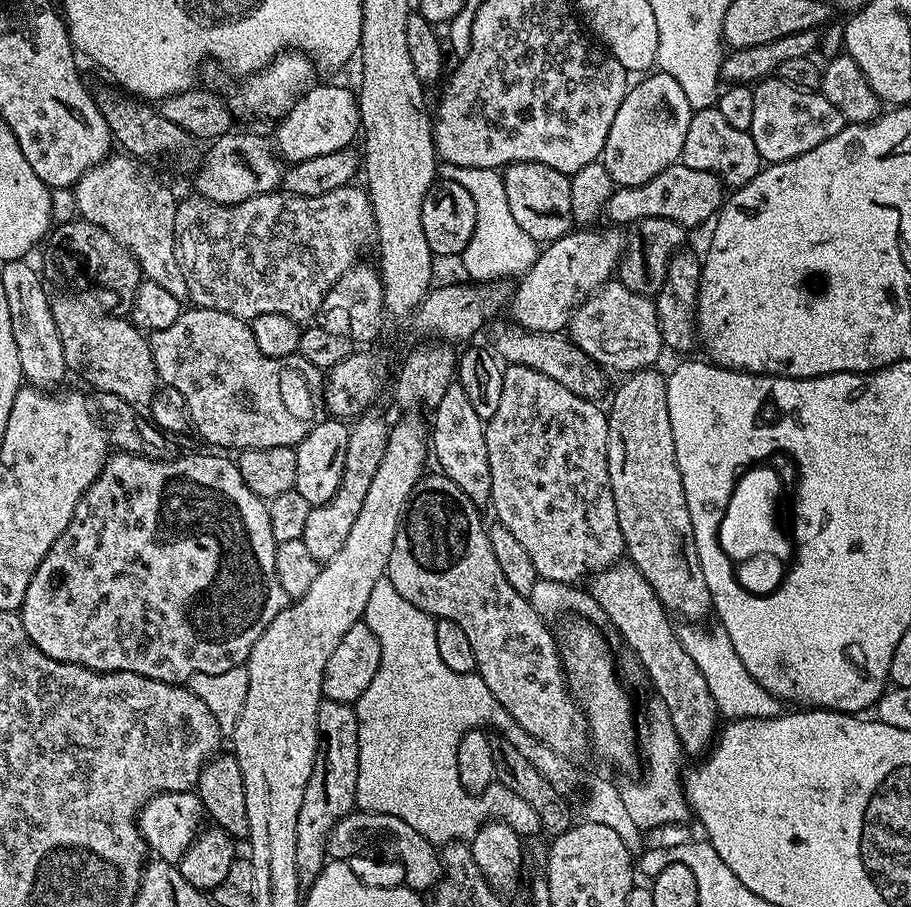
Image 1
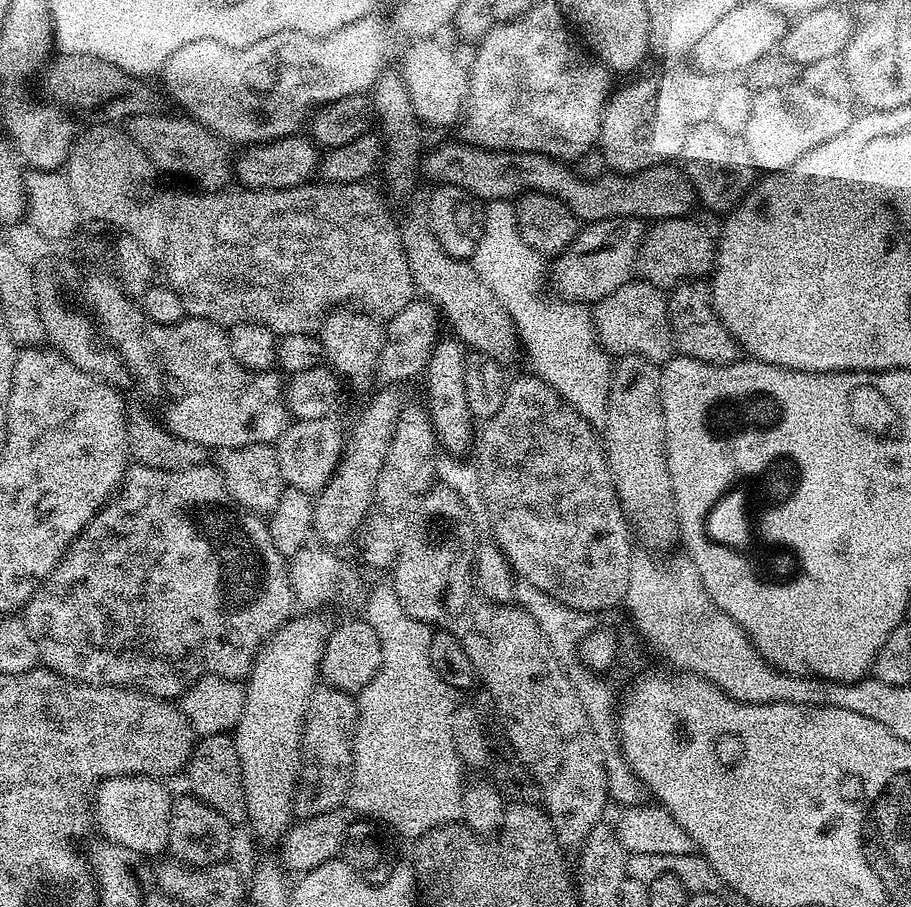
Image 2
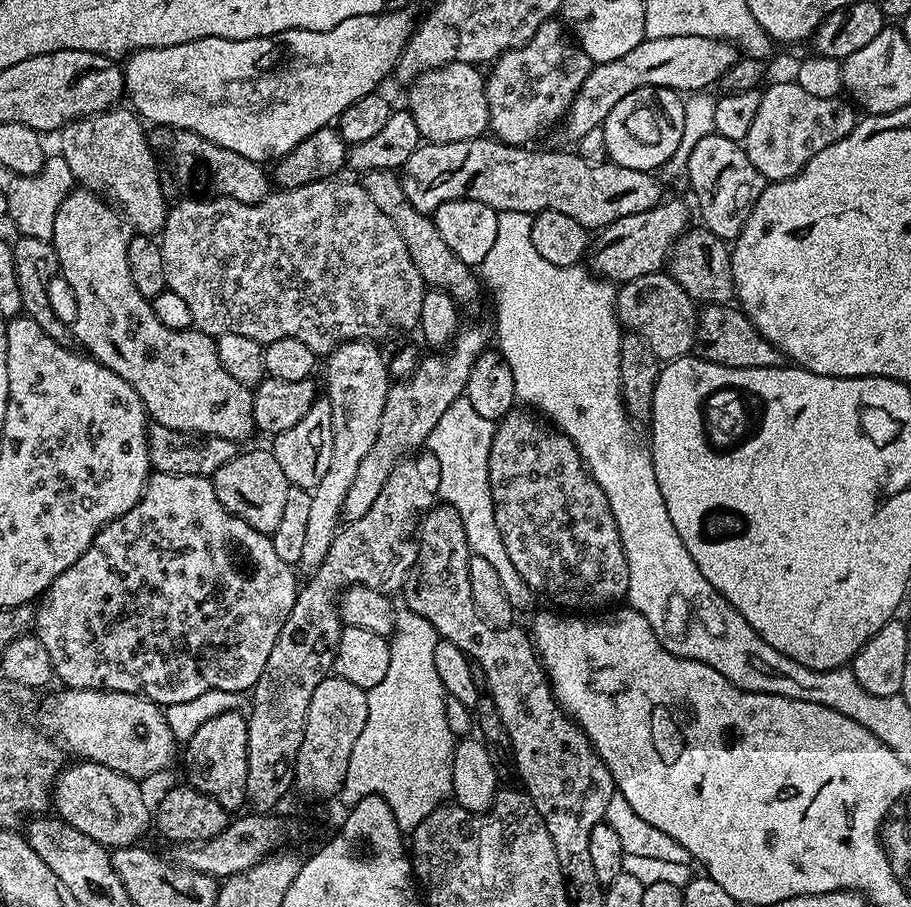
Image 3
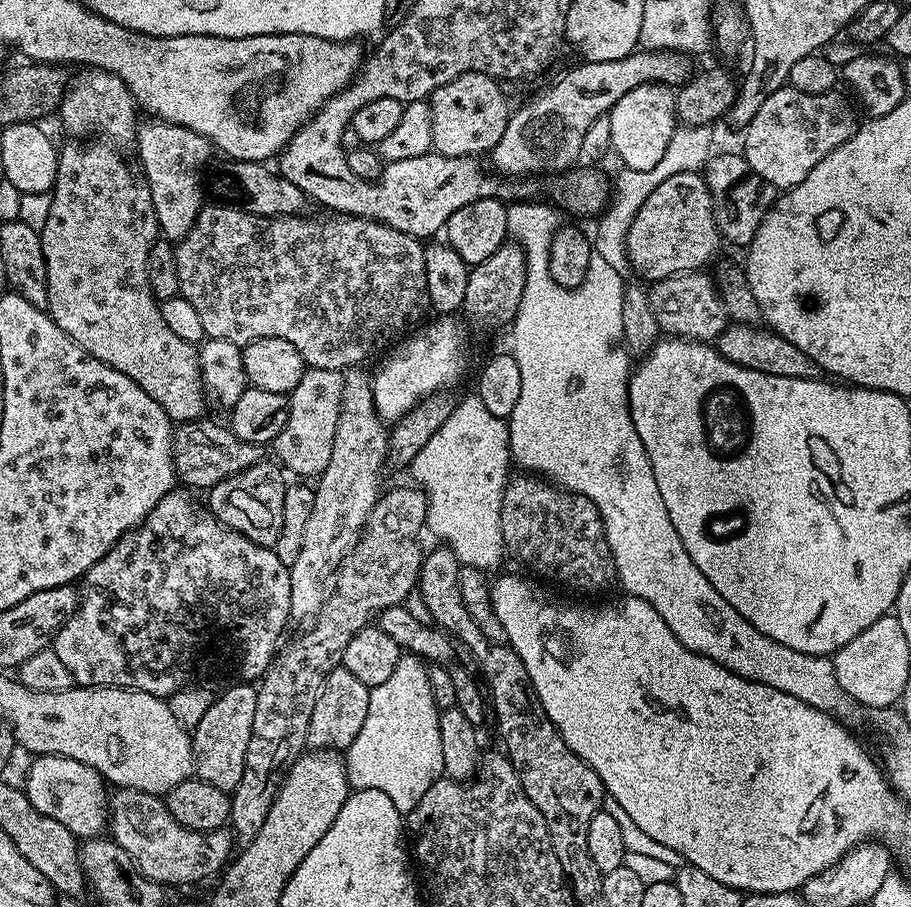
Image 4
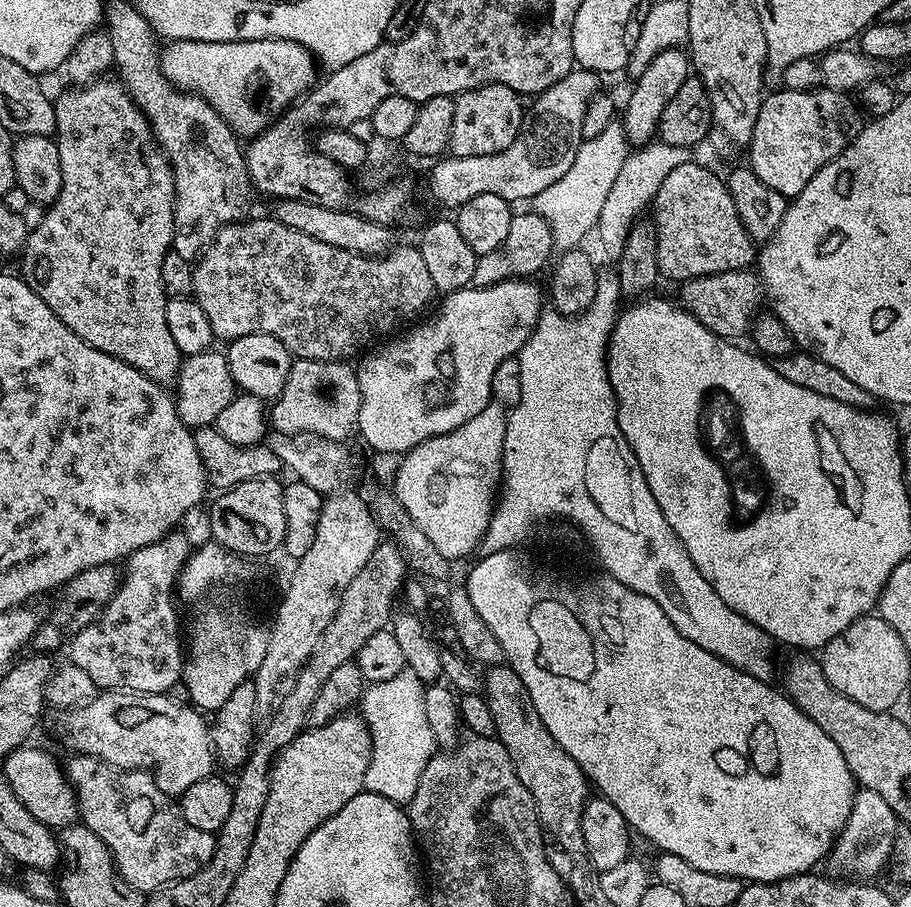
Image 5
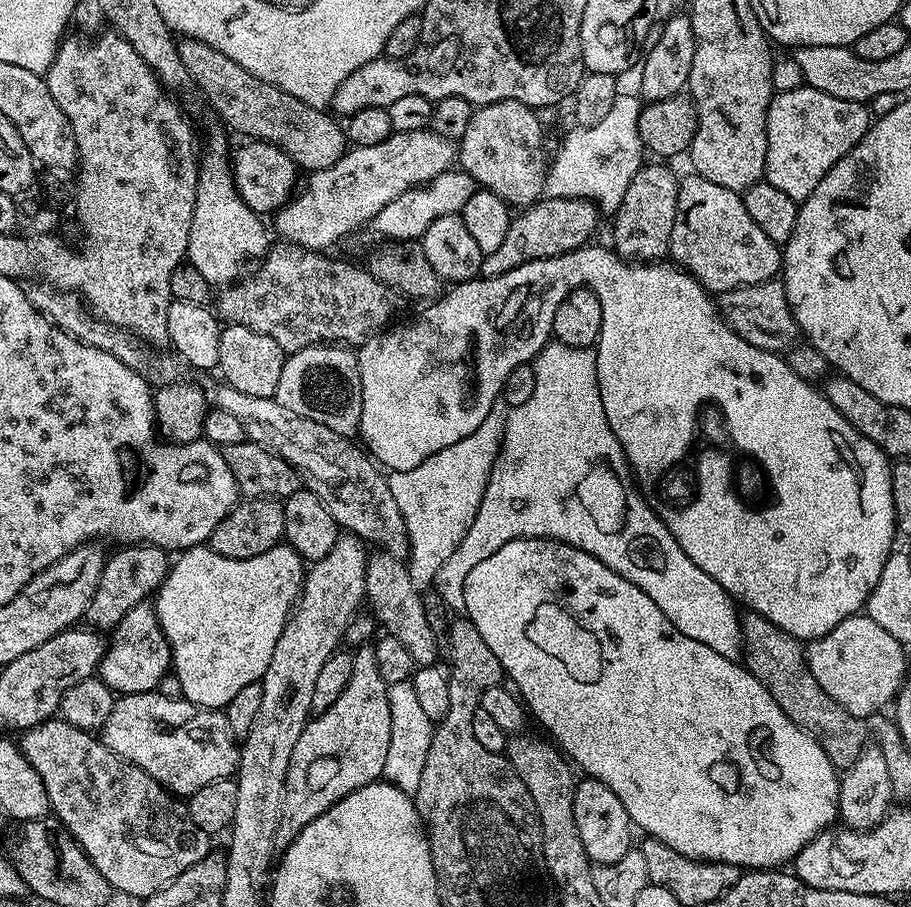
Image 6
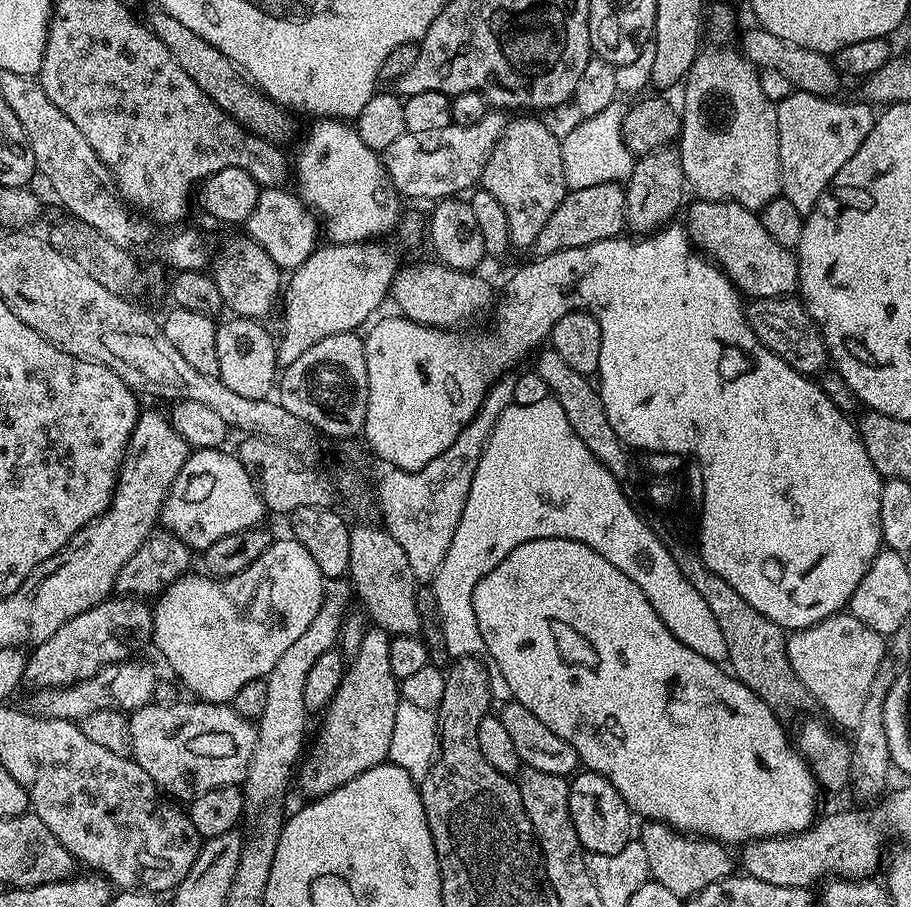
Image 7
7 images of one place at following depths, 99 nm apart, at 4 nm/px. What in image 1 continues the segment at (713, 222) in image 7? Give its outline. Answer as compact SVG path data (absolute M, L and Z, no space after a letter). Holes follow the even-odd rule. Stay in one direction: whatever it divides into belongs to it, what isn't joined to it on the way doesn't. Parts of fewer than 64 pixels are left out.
M588 226L583 230L567 232L562 238L553 240L537 255L536 261L519 277L520 284L510 296L511 319L519 324L525 332L558 332L563 333L568 327L573 312L578 305L591 294L597 292L602 285L613 279L617 271L620 256L624 252L625 233L619 227Z

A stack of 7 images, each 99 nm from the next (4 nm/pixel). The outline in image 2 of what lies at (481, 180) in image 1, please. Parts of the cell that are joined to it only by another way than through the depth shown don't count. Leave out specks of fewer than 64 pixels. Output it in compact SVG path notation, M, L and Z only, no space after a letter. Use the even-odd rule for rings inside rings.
M507 199L489 200L484 209L484 236L480 240L480 245L470 261L476 272L484 277L486 286L490 286L490 290L494 294L494 298L498 298L498 302L502 302L502 306L506 306L506 310L510 314L510 318L516 324L516 330L520 337L523 355L528 355L532 359L531 371L539 376L550 385L559 396L565 400L570 406L574 406L578 410L578 414L582 414L582 418L586 418L593 426L603 425L606 414L608 413L608 395L610 394L610 382L612 381L613 361L610 359L604 347L600 344L600 339L596 336L594 327L594 316L591 311L583 304L574 304L570 300L561 300L559 298L550 297L544 293L544 284L546 288L546 260L545 257L538 255L530 246L526 246L526 242L522 242L522 234L520 233L520 225L516 223L515 207Z

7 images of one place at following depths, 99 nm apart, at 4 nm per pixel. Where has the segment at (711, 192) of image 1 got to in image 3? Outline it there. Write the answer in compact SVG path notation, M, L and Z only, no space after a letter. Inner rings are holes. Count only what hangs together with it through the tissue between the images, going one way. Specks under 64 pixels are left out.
M495 138L449 144L425 143L417 148L414 154L410 154L410 158L403 166L400 181L406 190L410 206L414 206L414 210L419 212L431 214L438 210L438 206L442 206L442 202L451 200L473 200L490 206L497 214L502 212L535 214L546 210L558 210L558 214L574 218L574 222L589 230L605 228L607 224L618 222L618 218L626 218L630 214L642 214L642 210L650 210L661 203L665 195L663 186L655 180L656 176L651 171L630 170L611 162L587 164L572 150L531 152L532 150L528 146L506 144Z

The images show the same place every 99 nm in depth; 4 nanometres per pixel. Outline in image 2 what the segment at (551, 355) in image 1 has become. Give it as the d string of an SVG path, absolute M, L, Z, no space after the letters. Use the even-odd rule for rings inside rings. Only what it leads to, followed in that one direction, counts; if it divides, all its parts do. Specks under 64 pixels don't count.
M427 219L408 220L405 224L399 225L399 230L400 241L404 247L406 262L410 266L410 274L416 283L417 293L423 299L431 300L440 309L447 323L448 320L452 323L452 328L456 331L453 333L463 340L471 351L486 354L502 365L511 365L510 362L515 358L516 352L518 356L522 348L520 337L516 330L516 324L510 318L506 306L502 306L502 302L498 302L498 298L494 298L490 286L486 286L484 277L476 272L469 261L454 258L450 254L446 254L446 250L442 250L442 242L438 242L438 238L434 238L432 227L428 224Z

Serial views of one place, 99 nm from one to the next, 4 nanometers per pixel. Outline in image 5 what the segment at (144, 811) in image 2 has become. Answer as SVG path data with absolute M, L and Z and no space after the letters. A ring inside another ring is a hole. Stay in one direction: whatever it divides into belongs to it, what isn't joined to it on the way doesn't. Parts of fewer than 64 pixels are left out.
M25 746L14 750L2 761L2 774L10 782L14 794L18 794L18 802L50 829L68 828L77 823L76 791L68 781L65 769L48 752L40 748Z

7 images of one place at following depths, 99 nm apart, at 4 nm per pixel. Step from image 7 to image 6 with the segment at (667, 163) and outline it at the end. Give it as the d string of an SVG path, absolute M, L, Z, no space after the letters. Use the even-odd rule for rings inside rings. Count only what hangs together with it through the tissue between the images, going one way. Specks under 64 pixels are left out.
M664 162L645 163L634 174L622 206L618 206L612 220L611 247L617 256L634 264L660 262L668 256L670 234L674 230L674 214L678 204L677 173L672 173Z

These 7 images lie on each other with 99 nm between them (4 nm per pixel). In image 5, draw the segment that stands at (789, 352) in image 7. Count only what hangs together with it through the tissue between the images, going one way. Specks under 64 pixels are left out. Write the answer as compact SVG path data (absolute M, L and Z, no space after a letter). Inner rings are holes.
M752 270L723 272L683 281L679 285L679 303L685 312L698 318L698 322L702 322L702 326L706 326L706 330L710 330L715 336L723 336L733 342L739 341L739 336L747 337L751 333L752 325L762 308L762 280L754 273Z

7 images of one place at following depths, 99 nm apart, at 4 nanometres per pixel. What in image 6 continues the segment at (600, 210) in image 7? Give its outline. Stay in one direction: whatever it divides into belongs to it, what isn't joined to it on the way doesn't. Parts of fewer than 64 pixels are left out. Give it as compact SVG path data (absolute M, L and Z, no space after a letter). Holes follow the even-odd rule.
M541 198L531 207L513 215L510 226L506 230L506 239L493 252L485 255L480 276L497 276L507 274L526 262L534 262L542 258L554 258L576 248L583 248L596 232L602 213L590 200L578 198Z

